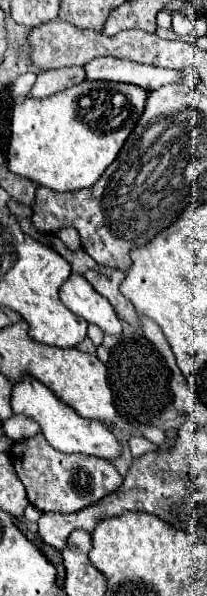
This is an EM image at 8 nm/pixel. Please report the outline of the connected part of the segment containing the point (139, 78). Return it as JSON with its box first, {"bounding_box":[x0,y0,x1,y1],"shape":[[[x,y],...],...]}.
{"bounding_box":[85,56,185,92],"shape":[[[111,56],[91,60],[85,66],[85,72],[87,72],[87,80],[127,82],[127,84],[135,84],[135,86],[149,90],[149,92],[157,90],[159,86],[185,80],[185,76],[179,70],[137,64],[137,62],[129,62],[129,60],[111,58]]]}

